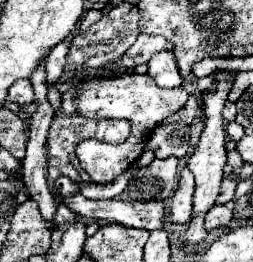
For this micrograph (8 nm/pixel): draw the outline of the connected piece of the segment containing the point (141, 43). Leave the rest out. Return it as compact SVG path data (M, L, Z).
M140 34L138 40L134 42L132 48L126 50L126 54L122 56L122 66L124 68L134 68L138 64L148 64L148 60L162 50L174 50L174 44L170 40L166 40L164 36L156 36L156 34Z

